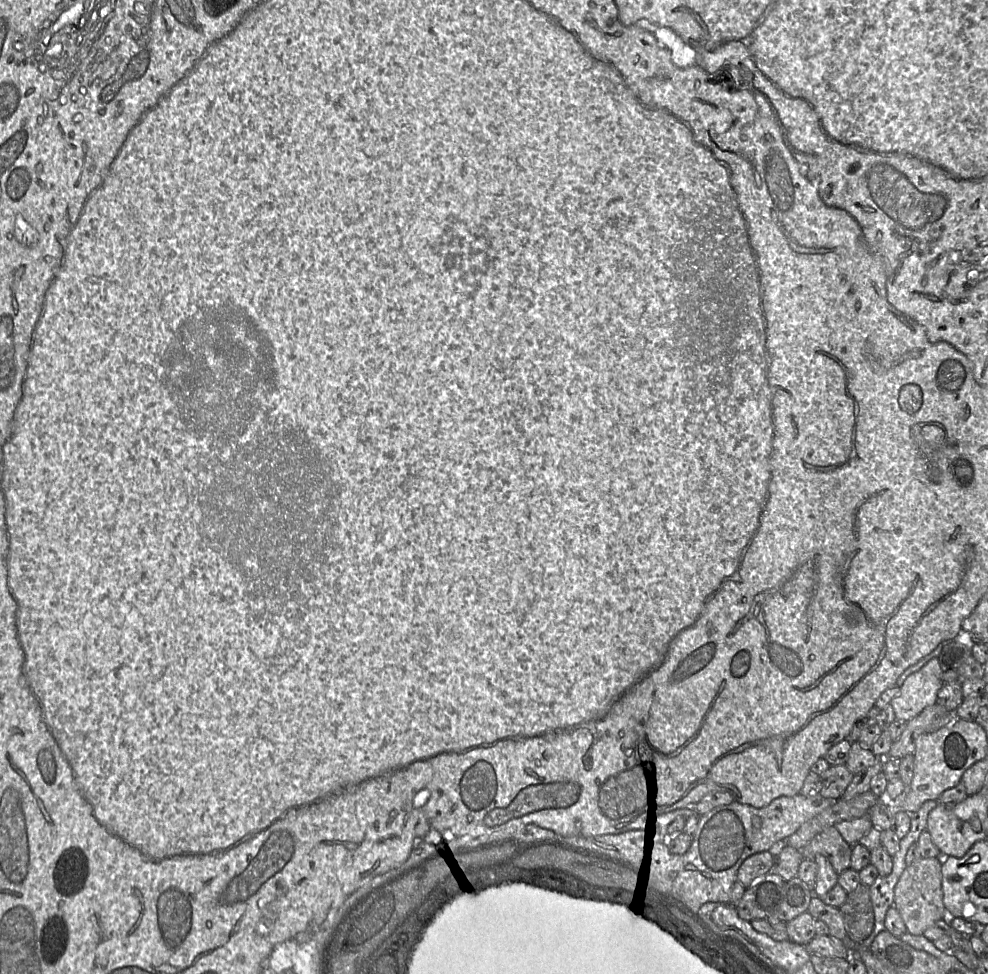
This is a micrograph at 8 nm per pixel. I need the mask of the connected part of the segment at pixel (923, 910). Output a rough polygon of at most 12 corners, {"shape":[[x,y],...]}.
{"shape":[[942,862],[907,865],[894,888],[894,907],[907,932],[945,916]]}

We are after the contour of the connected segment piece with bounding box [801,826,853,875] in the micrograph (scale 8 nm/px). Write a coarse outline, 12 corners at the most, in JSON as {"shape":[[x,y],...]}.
{"shape":[[832,826],[801,851],[827,857],[840,875],[850,868],[852,847]]}

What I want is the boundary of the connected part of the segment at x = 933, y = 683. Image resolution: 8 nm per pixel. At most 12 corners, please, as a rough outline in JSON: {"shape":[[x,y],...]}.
{"shape":[[933,658],[909,675],[891,700],[909,721],[934,705],[943,684]]}

